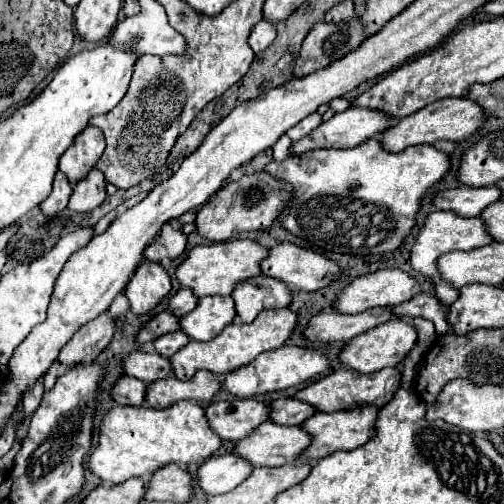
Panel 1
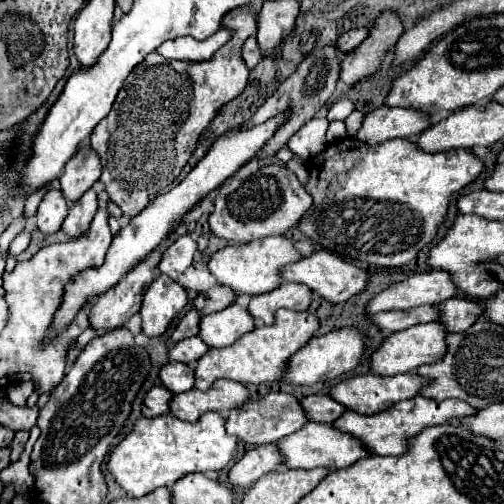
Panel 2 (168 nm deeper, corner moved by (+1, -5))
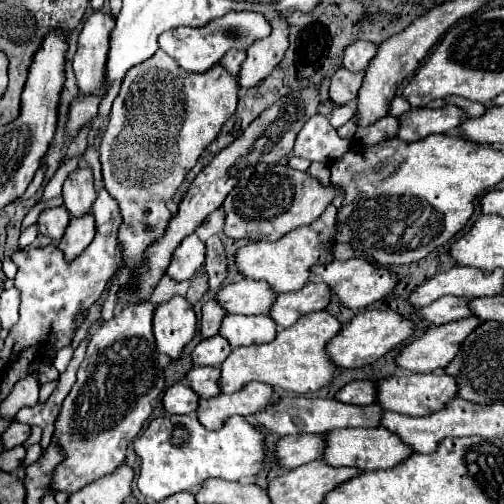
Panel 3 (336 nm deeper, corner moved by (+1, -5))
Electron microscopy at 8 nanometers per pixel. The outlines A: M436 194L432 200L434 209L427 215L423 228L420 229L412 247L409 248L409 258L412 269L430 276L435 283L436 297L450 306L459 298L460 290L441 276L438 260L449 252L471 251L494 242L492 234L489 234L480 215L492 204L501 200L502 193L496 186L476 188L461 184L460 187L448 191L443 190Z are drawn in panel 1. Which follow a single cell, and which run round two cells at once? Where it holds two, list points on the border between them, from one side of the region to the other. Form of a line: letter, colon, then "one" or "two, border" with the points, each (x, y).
A: two, border (434, 209), (452, 210), (462, 216), (479, 217)

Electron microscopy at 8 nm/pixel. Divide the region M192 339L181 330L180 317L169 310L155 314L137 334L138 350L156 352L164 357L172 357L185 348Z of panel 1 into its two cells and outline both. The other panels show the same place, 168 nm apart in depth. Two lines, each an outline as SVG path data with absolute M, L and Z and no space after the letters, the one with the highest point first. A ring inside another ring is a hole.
M169 310L155 314L137 334L138 350L144 352L155 352L154 341L166 333L181 330L180 317Z
M182 330L166 333L165 336L158 337L154 341L155 352L164 357L172 357L175 353L180 352L185 348L192 339L189 338L189 334Z

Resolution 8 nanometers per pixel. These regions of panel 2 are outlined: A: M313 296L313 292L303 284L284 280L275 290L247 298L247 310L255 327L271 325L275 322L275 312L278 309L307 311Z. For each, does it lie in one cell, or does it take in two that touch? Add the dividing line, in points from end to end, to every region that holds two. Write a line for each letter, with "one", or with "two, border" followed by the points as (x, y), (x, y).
A: one

